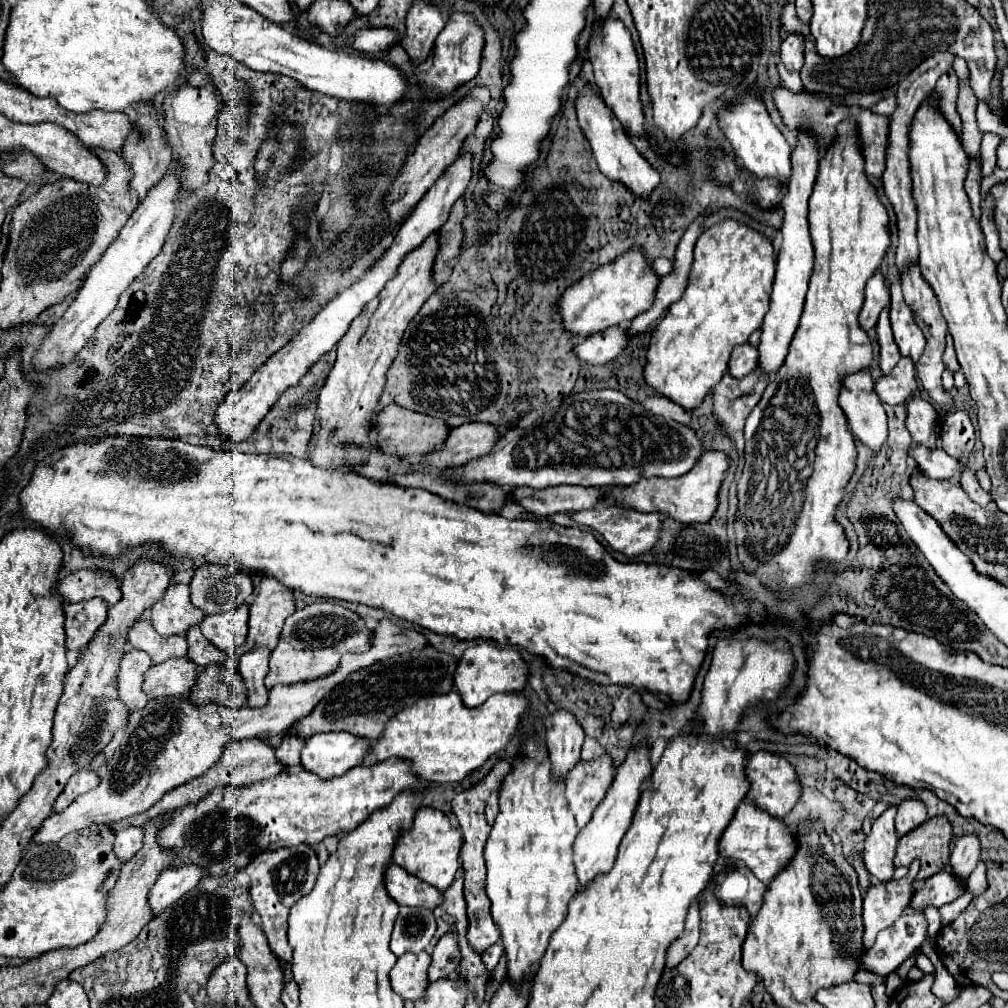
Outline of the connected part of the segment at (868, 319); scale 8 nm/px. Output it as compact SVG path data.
M877 270L865 288L865 304L863 310L859 314L859 322L865 330L871 330L877 324L877 318L881 314L883 308L887 308L891 302L891 290L889 290L889 282L887 276Z

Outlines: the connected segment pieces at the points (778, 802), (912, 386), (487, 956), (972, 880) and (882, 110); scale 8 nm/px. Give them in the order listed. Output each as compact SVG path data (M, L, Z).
M761 750L749 758L747 776L751 782L751 790L747 796L753 798L757 808L761 806L761 810L767 810L771 816L779 816L779 818L787 816L803 794L797 768L791 762L787 762L783 756L775 756L775 754L765 752L765 750Z
M903 356L891 374L877 380L875 390L879 392L881 402L905 404L917 390L913 360L909 356Z
M497 942L497 944L493 944L493 946L489 946L483 954L483 964L487 966L487 970L493 970L495 966L497 966L497 962L499 962L499 958L503 956L503 948L501 948L501 944Z
M979 862L975 870L967 878L967 892L973 894L975 898L985 894L987 888L989 888L987 886L986 870L986 865L983 862Z
M887 96L887 98L883 98L881 102L877 102L875 106L871 106L871 110L877 112L877 114L891 114L891 112L895 110L895 106L897 106L895 96Z

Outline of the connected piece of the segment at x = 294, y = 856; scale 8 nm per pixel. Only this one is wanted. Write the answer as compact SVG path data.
M299 844L291 848L277 848L277 850L267 850L257 854L245 868L245 872L251 876L249 884L249 894L253 898L253 908L261 918L261 928L263 934L267 936L267 942L273 950L273 954L279 960L289 962L293 956L293 950L287 942L287 918L291 906L309 894L317 882L319 874L319 862L313 846L309 844Z

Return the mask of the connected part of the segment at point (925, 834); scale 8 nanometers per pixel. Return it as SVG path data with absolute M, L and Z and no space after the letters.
M945 816L925 820L917 830L899 840L895 866L909 866L915 858L921 860L917 880L925 880L941 872L949 864L953 828Z

